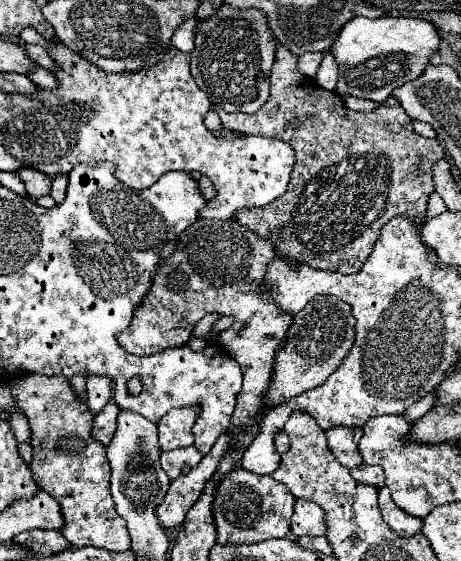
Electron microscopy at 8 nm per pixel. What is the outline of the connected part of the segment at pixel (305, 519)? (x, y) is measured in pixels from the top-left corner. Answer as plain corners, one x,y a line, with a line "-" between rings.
299,499
295,503
295,513
291,517
291,533
297,537
325,535
327,533
325,511
319,505
313,505
311,501

